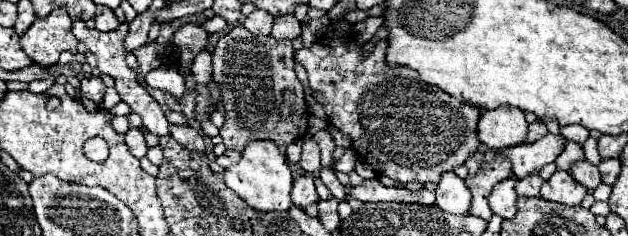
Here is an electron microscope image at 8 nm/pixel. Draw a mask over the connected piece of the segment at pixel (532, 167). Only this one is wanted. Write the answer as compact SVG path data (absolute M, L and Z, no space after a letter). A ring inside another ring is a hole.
M546 134L544 138L540 138L534 144L520 144L514 148L504 148L500 154L510 158L514 174L518 178L530 176L530 174L538 174L542 166L554 162L554 158L558 158L558 154L562 152L562 146L566 146L566 138L564 136L556 136L556 134Z

